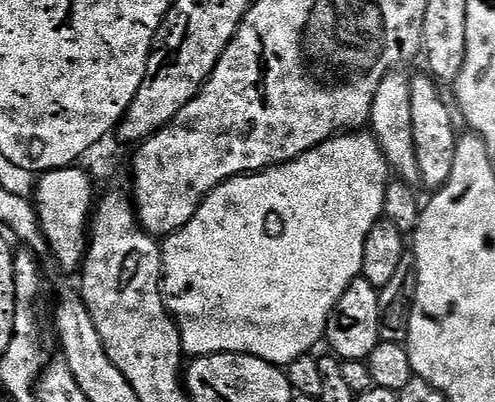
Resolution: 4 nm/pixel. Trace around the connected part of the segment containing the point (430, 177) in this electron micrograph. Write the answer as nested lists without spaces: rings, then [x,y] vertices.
[[[417,74],[411,76],[411,85],[409,86],[409,99],[411,100],[413,117],[413,146],[417,150],[417,170],[419,171],[419,184],[422,187],[438,190],[444,188],[449,182],[449,174],[453,174],[453,154],[457,150],[457,142],[460,133],[455,132],[455,120],[451,117],[451,108],[443,101],[440,85],[436,83],[430,75]]]

